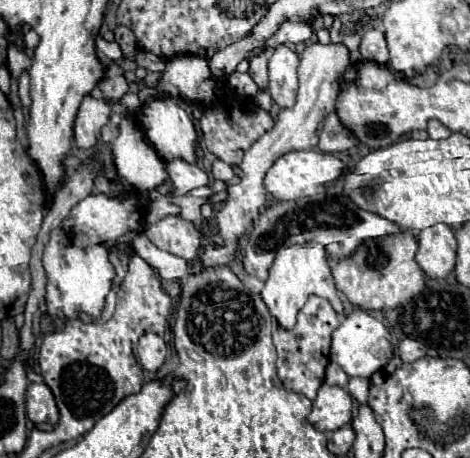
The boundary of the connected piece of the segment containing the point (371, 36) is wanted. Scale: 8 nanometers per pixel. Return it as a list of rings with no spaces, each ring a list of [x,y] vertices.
[[[369,30],[367,34],[363,34],[359,52],[365,60],[373,60],[377,64],[385,64],[389,60],[389,52],[387,52],[387,44],[385,44],[385,34],[381,30]]]

